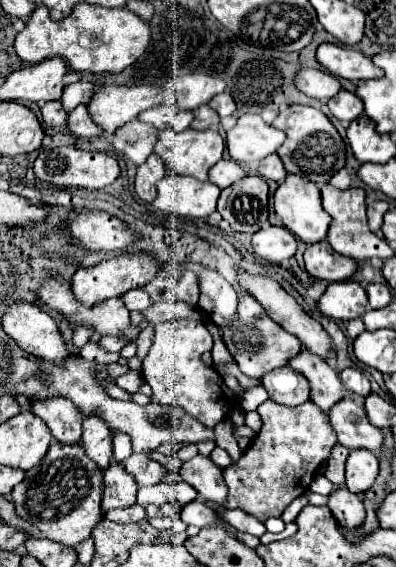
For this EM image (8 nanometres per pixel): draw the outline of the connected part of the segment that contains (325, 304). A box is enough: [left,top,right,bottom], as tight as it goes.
[318,282,368,320]

